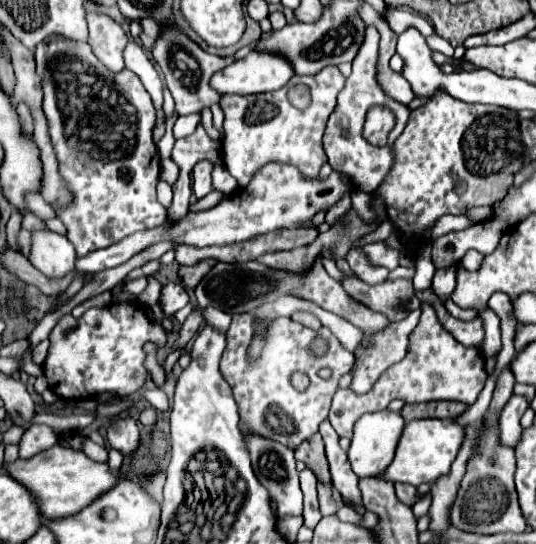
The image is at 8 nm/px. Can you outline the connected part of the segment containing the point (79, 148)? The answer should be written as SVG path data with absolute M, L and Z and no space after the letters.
M61 34L49 36L37 44L35 64L37 74L41 76L43 112L49 124L51 144L59 160L59 174L71 192L71 202L67 206L59 208L59 204L51 204L51 208L65 224L69 242L73 242L77 256L107 248L109 244L115 244L133 232L161 226L167 210L157 202L155 196L155 184L159 180L159 154L151 138L155 108L141 80L131 70L123 70L119 74L109 72L95 58L87 42L69 40Z

